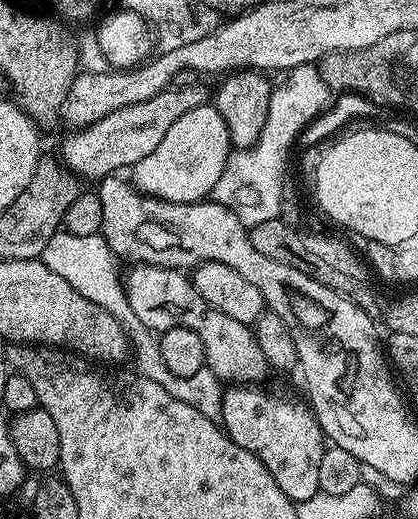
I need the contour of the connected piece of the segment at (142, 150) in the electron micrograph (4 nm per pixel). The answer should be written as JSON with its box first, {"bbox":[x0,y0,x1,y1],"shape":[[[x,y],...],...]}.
{"bbox":[62,83,208,183],"shape":[[[199,83],[179,89],[169,87],[154,98],[116,110],[90,126],[67,132],[67,137],[62,141],[62,164],[75,177],[87,177],[91,183],[97,183],[104,177],[122,171],[118,169],[129,170],[136,163],[140,163],[140,159],[145,159],[146,156],[152,155],[152,151],[156,151],[160,139],[168,135],[172,123],[176,123],[182,115],[188,115],[188,111],[207,104],[208,89],[206,93],[204,86],[205,84]]]}

